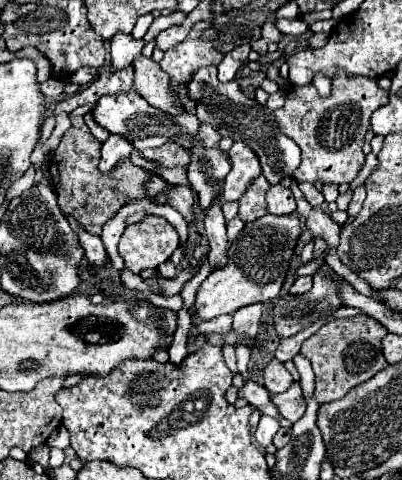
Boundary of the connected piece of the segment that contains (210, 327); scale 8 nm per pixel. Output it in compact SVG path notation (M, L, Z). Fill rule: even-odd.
M194 304L189 307L188 311L192 317L192 325L196 329L200 329L202 333L226 333L232 327L232 317L230 315L220 315L220 317L210 319L210 321L200 321L196 316Z

